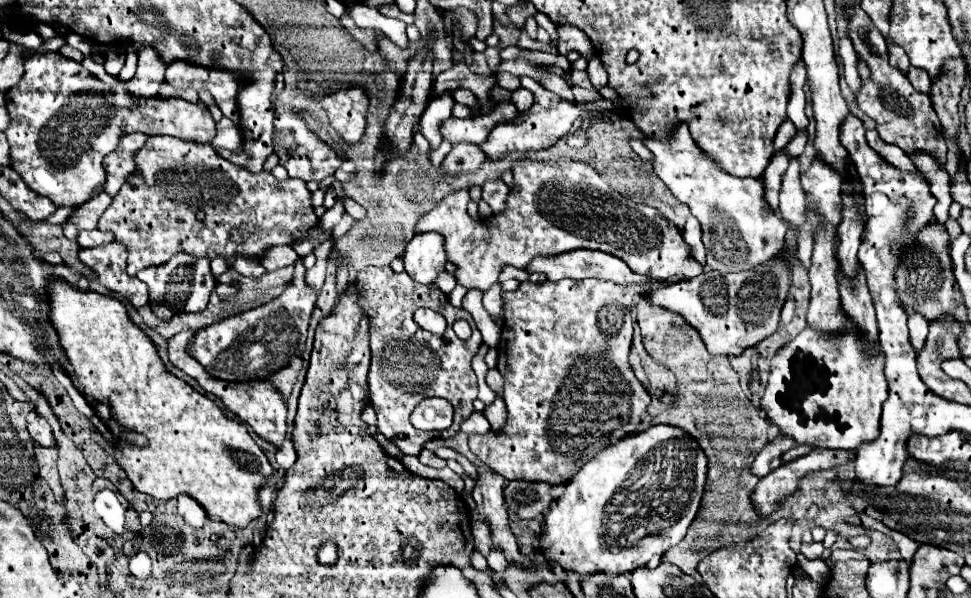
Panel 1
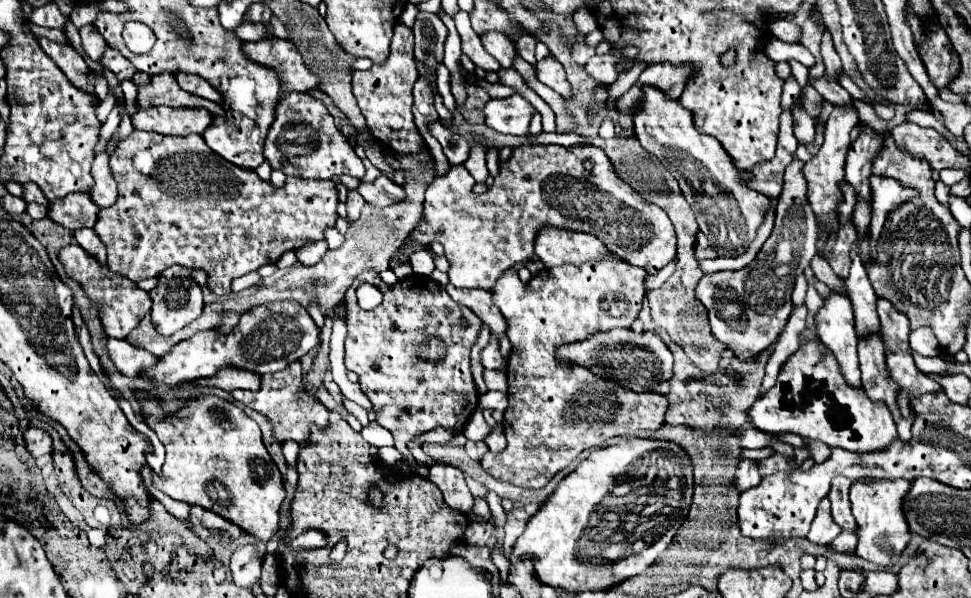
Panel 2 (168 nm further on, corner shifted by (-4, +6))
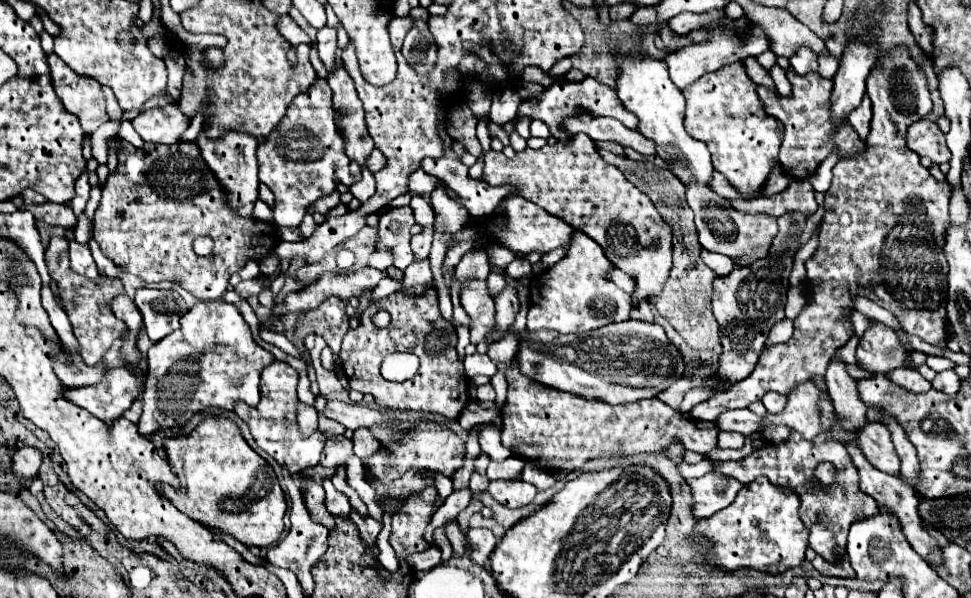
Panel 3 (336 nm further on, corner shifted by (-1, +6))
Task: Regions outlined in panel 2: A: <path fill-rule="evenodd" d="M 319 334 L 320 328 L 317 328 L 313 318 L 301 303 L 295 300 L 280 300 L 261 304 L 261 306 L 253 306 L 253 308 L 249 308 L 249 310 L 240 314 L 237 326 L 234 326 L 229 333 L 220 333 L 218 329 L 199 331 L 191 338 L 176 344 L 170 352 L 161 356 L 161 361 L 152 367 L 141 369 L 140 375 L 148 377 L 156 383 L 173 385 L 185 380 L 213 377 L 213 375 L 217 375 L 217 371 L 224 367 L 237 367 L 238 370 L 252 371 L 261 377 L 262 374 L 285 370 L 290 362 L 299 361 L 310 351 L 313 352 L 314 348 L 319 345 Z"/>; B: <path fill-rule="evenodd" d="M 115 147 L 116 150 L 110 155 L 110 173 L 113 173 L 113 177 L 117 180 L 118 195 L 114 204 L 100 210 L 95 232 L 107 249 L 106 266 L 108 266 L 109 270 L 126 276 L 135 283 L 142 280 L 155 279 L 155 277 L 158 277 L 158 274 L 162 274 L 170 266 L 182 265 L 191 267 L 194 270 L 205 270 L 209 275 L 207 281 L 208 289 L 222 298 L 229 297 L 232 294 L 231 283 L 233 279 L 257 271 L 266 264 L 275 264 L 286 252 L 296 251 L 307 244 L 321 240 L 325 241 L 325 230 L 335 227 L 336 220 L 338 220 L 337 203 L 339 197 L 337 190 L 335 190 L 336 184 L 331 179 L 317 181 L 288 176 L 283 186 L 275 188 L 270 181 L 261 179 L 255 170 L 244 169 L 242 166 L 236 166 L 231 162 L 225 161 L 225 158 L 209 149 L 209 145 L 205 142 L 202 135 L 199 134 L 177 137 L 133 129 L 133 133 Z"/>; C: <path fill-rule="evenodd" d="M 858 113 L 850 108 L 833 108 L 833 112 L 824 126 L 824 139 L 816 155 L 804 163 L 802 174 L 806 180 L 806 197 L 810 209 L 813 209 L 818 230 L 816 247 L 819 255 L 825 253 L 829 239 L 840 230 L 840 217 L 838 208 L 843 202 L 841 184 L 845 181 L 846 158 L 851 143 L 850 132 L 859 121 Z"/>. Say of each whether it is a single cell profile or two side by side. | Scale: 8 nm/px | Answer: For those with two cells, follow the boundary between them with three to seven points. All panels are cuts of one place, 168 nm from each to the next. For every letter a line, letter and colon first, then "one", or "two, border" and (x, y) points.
A: one
B: one
C: one

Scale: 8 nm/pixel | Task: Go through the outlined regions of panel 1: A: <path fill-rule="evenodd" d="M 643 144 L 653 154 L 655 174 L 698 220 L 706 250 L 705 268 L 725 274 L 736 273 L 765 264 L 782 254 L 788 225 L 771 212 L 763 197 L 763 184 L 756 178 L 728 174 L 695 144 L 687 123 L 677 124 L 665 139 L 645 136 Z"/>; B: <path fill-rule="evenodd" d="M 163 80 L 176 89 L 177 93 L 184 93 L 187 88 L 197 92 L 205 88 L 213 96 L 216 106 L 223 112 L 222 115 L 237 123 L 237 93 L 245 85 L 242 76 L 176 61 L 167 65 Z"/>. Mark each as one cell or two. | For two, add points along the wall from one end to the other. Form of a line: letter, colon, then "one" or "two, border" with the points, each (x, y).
A: one
B: one

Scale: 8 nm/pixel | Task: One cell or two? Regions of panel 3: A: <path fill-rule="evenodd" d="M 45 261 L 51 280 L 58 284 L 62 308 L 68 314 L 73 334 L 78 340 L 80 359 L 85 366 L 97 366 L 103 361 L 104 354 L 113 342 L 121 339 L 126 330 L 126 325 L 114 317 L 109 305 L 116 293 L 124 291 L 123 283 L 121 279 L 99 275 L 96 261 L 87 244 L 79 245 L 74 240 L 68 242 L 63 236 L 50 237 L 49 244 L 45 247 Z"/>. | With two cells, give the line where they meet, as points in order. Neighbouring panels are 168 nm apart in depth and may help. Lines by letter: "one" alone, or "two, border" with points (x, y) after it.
A: two, border (69, 242), (67, 256), (70, 268), (80, 275), (89, 278), (95, 278), (99, 275)

